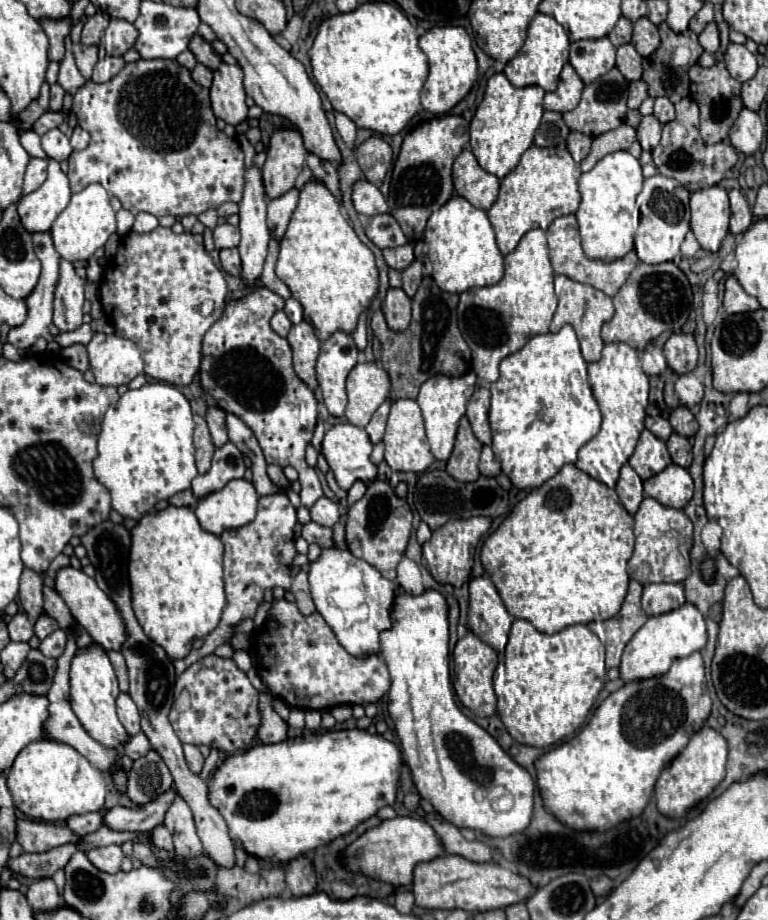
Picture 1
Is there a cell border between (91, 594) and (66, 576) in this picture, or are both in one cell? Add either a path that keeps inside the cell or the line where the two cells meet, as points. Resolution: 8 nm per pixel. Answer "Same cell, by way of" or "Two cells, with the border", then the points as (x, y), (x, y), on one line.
Same cell, by way of (74, 589)

